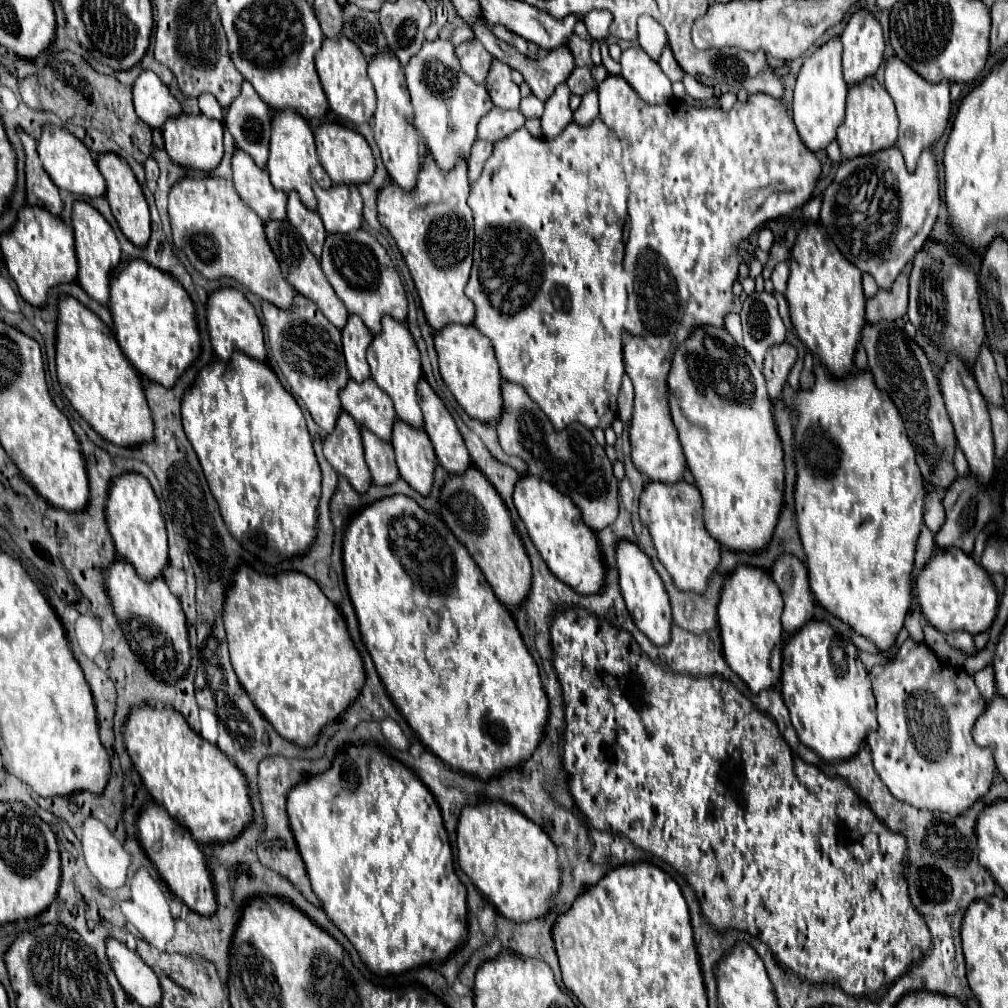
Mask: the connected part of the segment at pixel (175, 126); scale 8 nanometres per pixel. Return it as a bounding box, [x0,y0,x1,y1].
[163,113,223,171]

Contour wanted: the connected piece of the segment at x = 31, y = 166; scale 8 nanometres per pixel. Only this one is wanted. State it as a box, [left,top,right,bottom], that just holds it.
[15,127,61,215]

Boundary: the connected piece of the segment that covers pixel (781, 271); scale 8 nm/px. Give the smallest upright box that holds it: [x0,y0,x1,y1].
[771,262,789,293]

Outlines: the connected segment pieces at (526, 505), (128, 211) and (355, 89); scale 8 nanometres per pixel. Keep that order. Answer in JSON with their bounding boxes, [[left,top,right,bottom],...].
[[513,475,603,595],[97,153,151,247],[315,35,375,123]]

